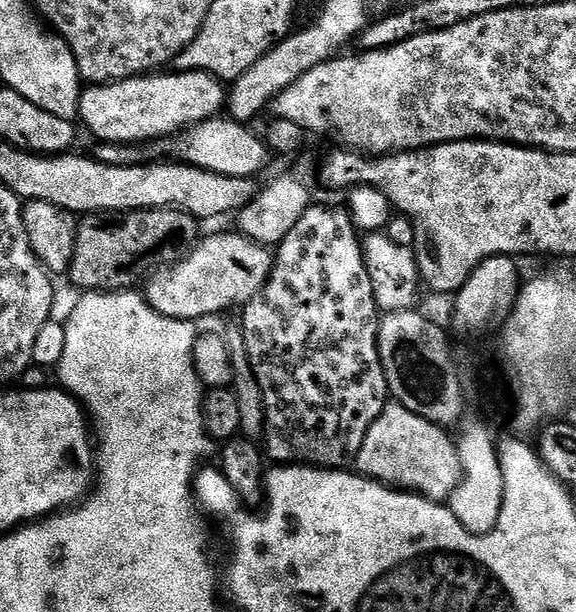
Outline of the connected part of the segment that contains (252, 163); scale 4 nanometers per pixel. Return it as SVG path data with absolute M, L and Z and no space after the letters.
M229 115L210 117L190 126L179 129L167 137L158 137L154 141L135 143L133 145L99 144L96 152L97 160L106 165L144 165L147 163L170 162L179 165L194 165L197 169L207 169L229 177L257 178L257 173L266 169L272 158L272 150L261 136L253 137L243 122L234 120Z

